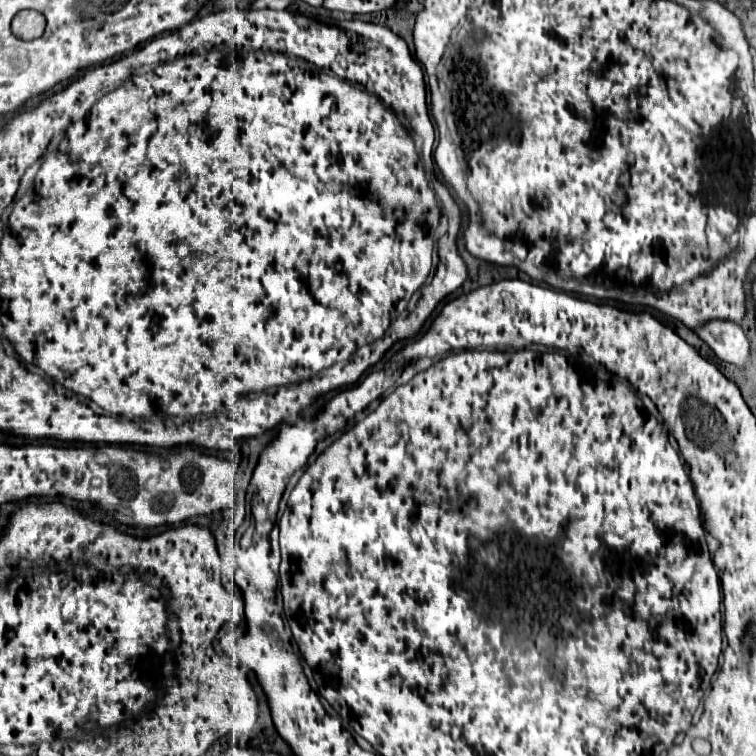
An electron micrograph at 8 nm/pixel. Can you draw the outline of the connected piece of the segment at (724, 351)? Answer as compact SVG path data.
M709 321L701 329L693 329L703 343L707 343L713 353L727 363L743 365L749 357L749 341L743 329L733 321Z

